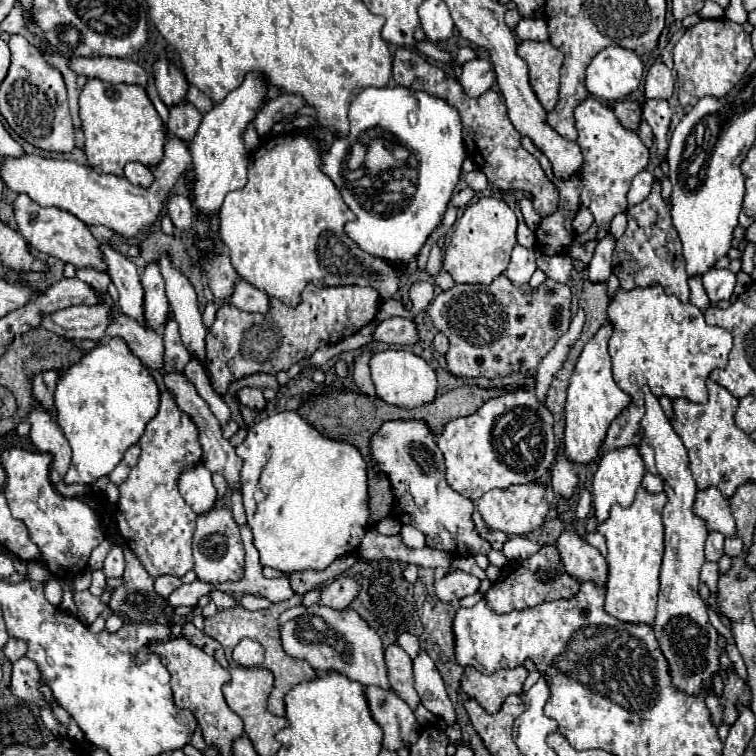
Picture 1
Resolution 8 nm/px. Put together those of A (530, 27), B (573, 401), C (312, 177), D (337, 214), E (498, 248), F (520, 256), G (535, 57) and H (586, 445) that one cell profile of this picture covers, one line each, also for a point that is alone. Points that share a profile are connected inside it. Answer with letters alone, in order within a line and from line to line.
A
B H
C D
E
F
G

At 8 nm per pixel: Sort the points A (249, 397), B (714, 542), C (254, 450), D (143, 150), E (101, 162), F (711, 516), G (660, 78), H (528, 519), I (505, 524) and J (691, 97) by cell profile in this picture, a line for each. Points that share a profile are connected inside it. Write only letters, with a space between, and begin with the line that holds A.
A
B
C
D E
F
G
H I
J

